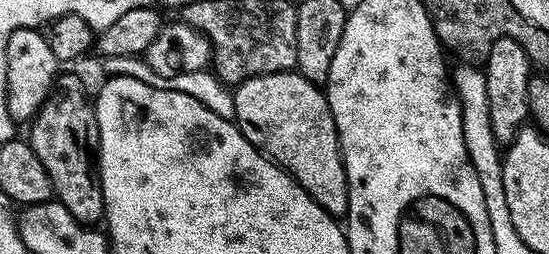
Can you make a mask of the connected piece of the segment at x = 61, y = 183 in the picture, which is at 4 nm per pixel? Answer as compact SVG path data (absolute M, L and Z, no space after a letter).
M61 72L56 80L52 82L52 93L42 103L42 107L36 112L35 117L30 122L32 130L26 134L26 140L32 146L34 155L38 155L38 159L42 159L42 167L46 167L46 175L50 175L50 183L52 184L52 192L55 200L62 203L62 207L66 207L66 211L70 211L70 215L74 215L74 219L78 219L78 223L83 225L99 226L104 220L104 196L102 195L102 187L100 186L100 174L98 172L98 150L100 148L100 132L98 131L98 123L96 122L96 110L93 102L84 94L84 81L76 73Z

